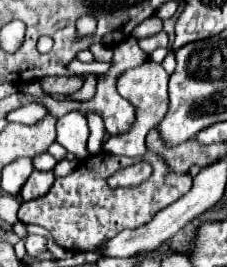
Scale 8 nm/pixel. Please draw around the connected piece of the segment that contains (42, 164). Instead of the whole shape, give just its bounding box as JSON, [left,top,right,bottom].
[33,153,55,171]

